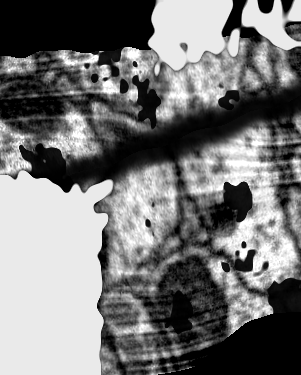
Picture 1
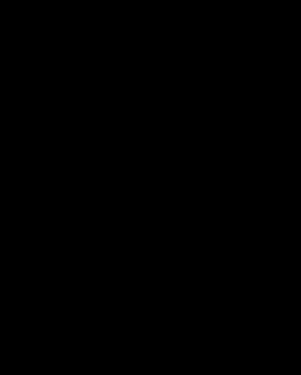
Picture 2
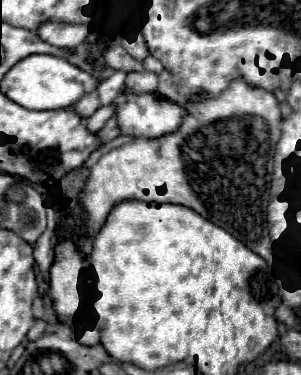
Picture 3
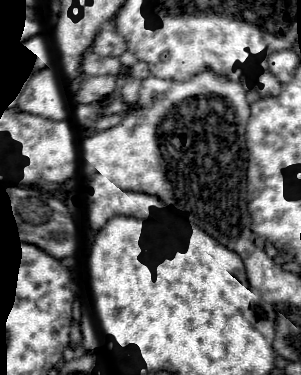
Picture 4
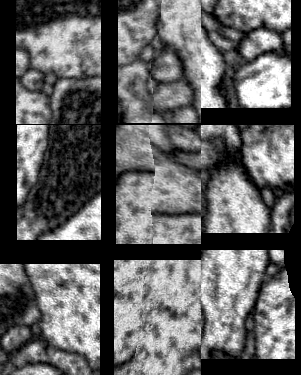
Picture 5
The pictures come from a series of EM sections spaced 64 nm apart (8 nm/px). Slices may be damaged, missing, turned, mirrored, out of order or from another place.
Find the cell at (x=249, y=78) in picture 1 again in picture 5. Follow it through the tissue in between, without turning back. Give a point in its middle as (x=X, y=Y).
(x=32, y=81)

